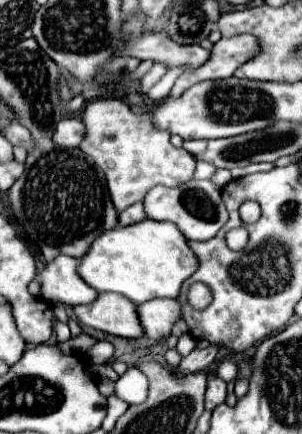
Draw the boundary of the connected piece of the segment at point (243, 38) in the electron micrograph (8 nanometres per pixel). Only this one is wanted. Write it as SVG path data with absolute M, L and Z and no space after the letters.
M239 34L233 38L221 38L213 50L211 56L207 60L207 64L203 64L197 70L185 72L179 82L175 82L175 88L171 88L169 96L181 96L187 88L191 88L193 84L199 84L203 80L223 80L233 76L233 72L247 62L249 58L255 56L255 52L259 50L259 44L255 40L255 36L251 34Z

